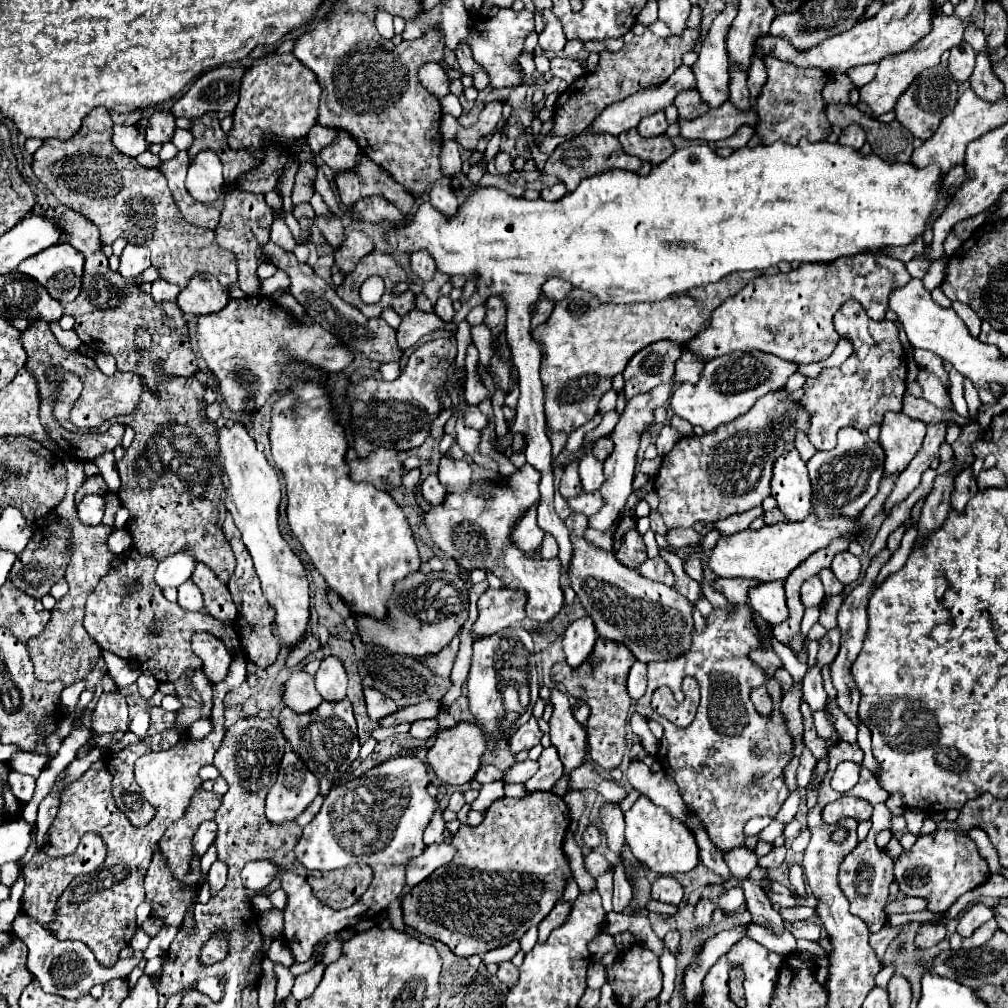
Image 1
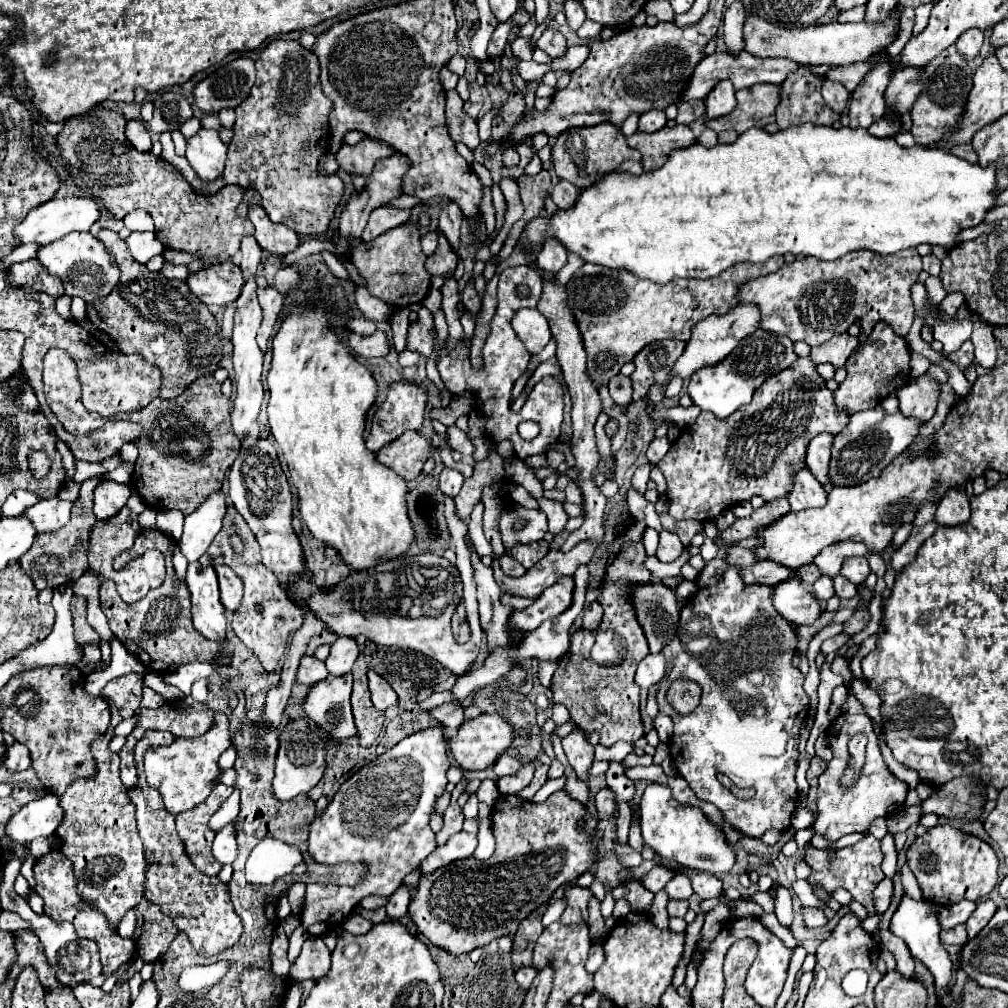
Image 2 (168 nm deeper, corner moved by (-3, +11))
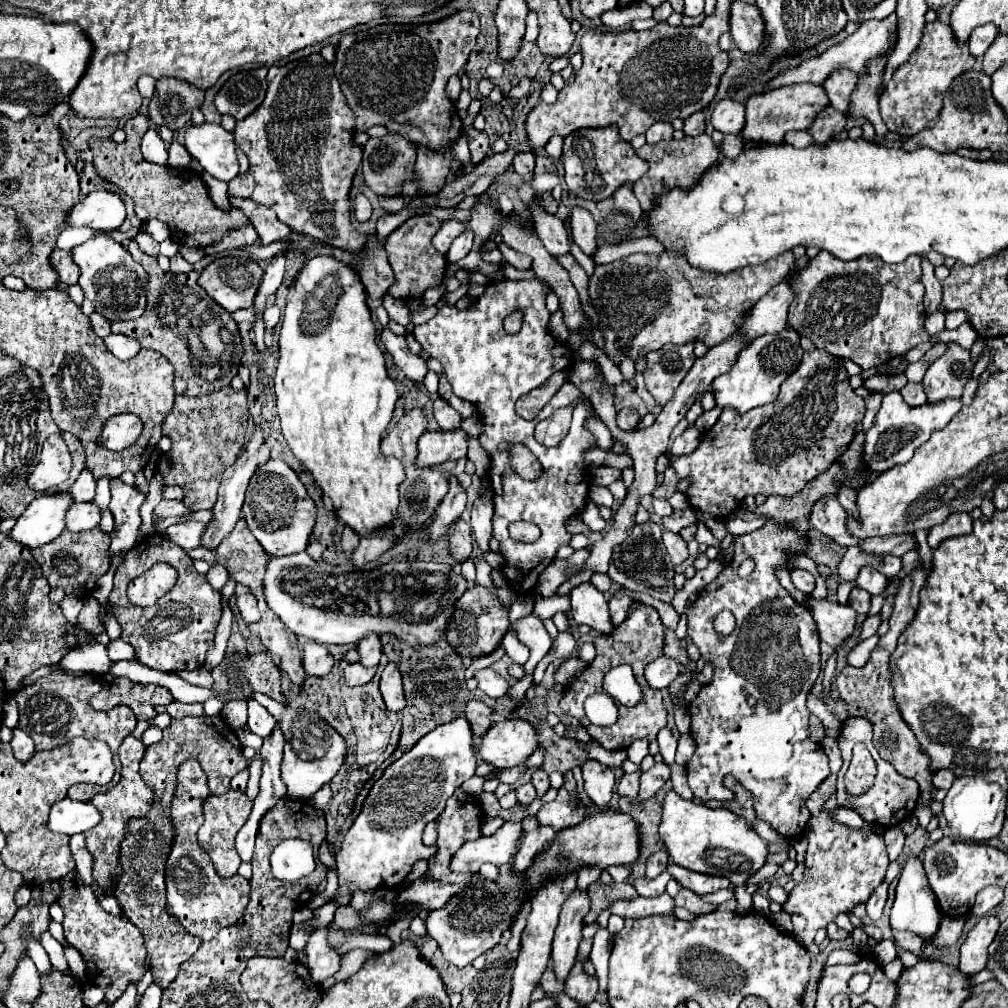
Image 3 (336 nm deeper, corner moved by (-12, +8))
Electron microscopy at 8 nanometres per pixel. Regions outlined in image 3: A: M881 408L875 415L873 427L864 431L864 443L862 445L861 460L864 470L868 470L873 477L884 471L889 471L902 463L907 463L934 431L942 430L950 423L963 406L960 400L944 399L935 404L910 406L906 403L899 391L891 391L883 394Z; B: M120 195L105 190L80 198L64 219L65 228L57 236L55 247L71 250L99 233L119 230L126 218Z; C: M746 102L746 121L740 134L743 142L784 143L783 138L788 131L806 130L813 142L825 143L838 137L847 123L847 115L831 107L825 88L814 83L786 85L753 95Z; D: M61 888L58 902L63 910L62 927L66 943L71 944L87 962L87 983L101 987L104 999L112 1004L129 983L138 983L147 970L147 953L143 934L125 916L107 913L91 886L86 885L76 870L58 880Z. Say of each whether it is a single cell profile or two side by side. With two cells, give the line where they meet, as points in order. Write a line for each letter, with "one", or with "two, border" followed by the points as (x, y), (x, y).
A: one
B: two, border (65, 226), (88, 226), (99, 232)
C: two, border (830, 104), (827, 104), (815, 116), (806, 129)
D: one

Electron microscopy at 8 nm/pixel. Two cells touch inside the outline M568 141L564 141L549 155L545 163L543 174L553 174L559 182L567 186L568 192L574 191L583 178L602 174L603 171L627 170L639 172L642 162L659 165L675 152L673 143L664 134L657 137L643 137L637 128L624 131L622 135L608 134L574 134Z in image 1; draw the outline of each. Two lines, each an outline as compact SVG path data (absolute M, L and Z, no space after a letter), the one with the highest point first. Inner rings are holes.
M634 128L624 131L618 139L628 155L635 155L641 159L641 162L649 162L654 166L667 160L675 152L673 143L666 134L657 137L643 137L637 128Z
M574 134L568 141L564 141L549 155L545 163L543 174L553 174L558 177L559 182L567 186L568 192L574 191L582 182L583 178L591 175L602 174L603 171L627 170L639 172L641 159L635 155L628 155L623 150L618 136L608 134Z

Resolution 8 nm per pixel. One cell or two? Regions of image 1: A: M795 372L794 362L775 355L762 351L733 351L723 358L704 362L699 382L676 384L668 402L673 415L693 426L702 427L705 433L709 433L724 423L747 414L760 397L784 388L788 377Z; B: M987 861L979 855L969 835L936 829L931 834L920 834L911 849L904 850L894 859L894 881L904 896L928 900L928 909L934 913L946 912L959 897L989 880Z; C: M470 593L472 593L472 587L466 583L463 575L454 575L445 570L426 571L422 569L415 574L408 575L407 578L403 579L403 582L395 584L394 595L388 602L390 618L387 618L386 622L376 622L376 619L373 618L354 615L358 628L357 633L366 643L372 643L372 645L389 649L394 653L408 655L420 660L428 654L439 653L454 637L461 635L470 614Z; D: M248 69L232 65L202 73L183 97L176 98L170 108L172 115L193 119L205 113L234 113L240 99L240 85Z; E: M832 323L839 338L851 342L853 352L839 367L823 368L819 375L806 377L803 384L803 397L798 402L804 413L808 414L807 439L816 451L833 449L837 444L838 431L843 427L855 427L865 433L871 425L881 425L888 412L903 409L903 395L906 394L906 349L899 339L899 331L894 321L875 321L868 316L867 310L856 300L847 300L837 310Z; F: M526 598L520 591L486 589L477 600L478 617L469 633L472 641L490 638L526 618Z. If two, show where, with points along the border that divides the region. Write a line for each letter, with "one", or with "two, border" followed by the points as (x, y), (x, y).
A: one
B: one
C: one
D: one
E: one
F: one

